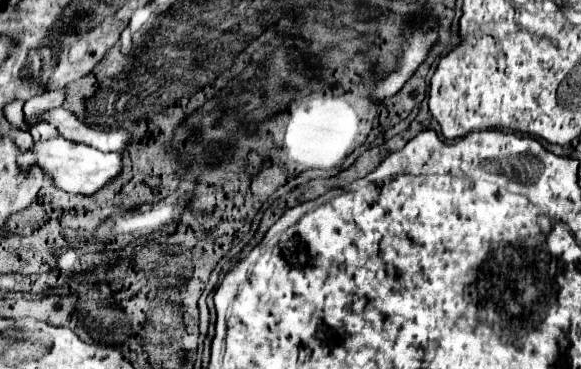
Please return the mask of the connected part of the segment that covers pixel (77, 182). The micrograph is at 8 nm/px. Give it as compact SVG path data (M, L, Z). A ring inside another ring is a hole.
M65 138L35 142L33 150L29 154L23 154L19 162L23 168L39 164L43 172L49 172L53 176L57 188L65 192L79 192L79 194L95 194L123 174L123 156L119 152L105 154L97 148L91 148L87 144L77 144Z

